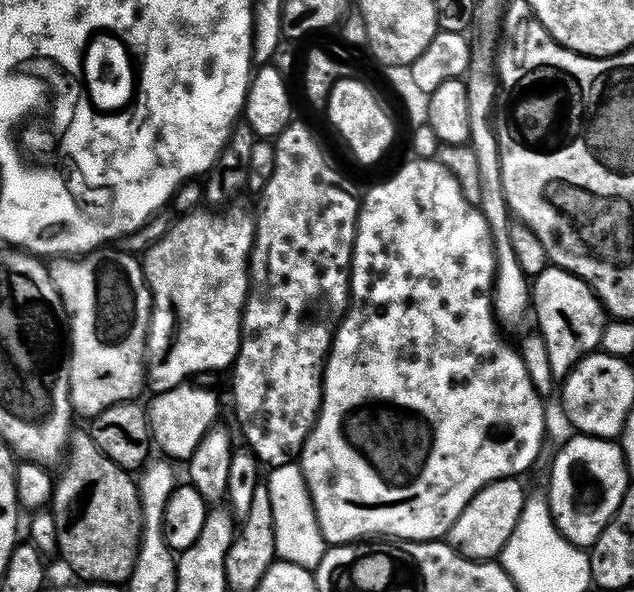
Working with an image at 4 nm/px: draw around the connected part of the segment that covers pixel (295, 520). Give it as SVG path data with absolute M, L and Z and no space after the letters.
M293 463L286 467L278 467L267 474L266 484L270 491L270 503L274 503L274 531L276 532L276 555L279 560L290 563L294 567L315 570L330 548L325 541L316 508L308 485L304 481L304 470Z

